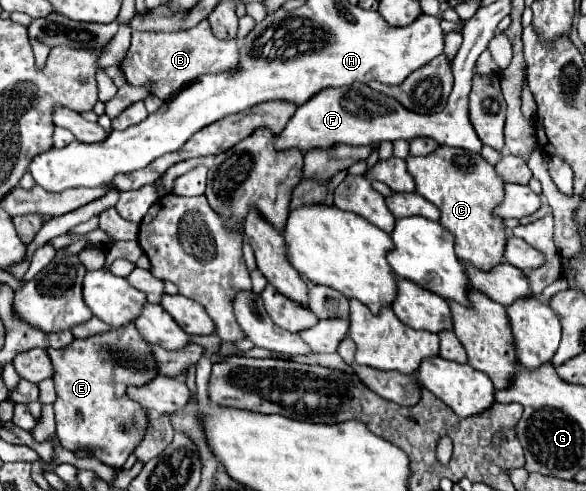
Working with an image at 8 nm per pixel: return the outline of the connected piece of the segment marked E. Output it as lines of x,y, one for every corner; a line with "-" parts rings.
135,324
121,330
77,338
63,350
47,350
55,366
57,438
63,448
91,450
107,466
123,466
129,454
141,444
149,426
147,410
127,396
129,386
145,386
157,374
151,344
139,334

